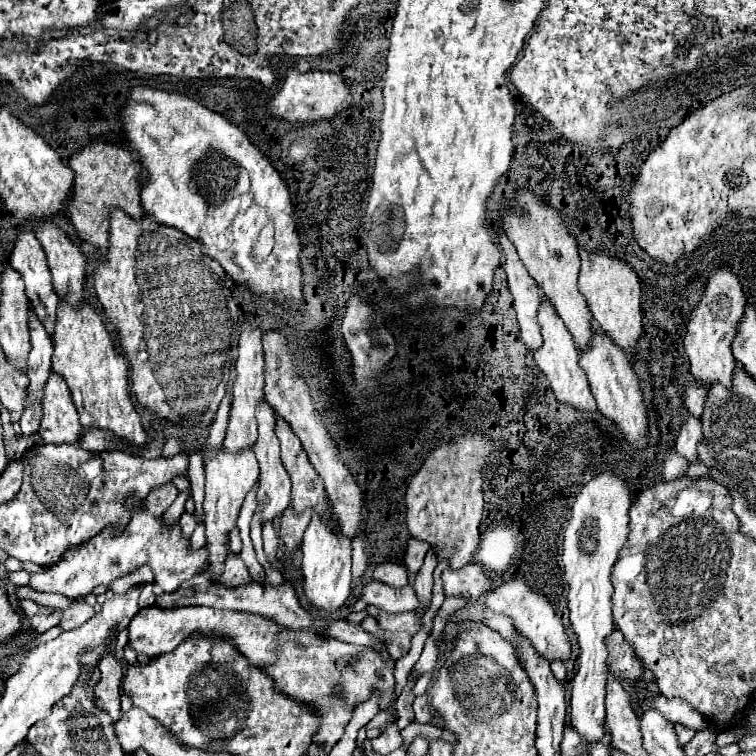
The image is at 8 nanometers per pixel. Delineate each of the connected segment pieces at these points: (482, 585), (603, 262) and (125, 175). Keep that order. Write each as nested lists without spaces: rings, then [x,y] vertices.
[[[477,563],[467,565],[459,571],[443,571],[445,593],[453,597],[465,597],[467,601],[479,601],[493,589],[493,577]]]
[[[579,251],[581,253],[581,273],[579,273],[579,291],[587,299],[587,305],[597,321],[599,329],[609,335],[609,339],[621,347],[627,355],[637,351],[639,337],[643,335],[643,317],[641,317],[641,283],[637,273],[623,261],[605,257],[599,253]]]
[[[89,143],[81,153],[73,155],[69,167],[75,173],[75,189],[73,199],[69,203],[69,217],[79,237],[103,251],[109,247],[109,219],[111,209],[121,209],[133,219],[145,217],[145,209],[141,205],[141,183],[147,179],[147,171],[131,157],[127,149],[109,143]]]

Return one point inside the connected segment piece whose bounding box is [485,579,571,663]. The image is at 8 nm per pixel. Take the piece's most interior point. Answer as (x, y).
(534, 616)

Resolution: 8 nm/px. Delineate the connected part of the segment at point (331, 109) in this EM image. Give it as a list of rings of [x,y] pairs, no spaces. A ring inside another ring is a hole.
[[[295,69],[289,71],[287,79],[279,87],[277,95],[269,101],[269,111],[281,119],[287,121],[307,121],[307,123],[319,123],[319,121],[331,121],[339,113],[347,111],[351,107],[353,99],[349,93],[347,81],[339,79],[335,73],[327,71],[307,71],[299,73]]]

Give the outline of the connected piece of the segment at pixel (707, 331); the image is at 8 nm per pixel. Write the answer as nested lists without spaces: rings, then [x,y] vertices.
[[[719,267],[717,271],[713,271],[697,309],[691,313],[691,321],[689,321],[687,337],[685,337],[685,355],[691,361],[691,373],[695,381],[705,389],[709,389],[713,383],[719,383],[731,389],[733,371],[737,369],[737,359],[733,357],[731,343],[743,319],[745,303],[747,301],[741,291],[741,285],[737,277],[731,273],[731,269]]]

